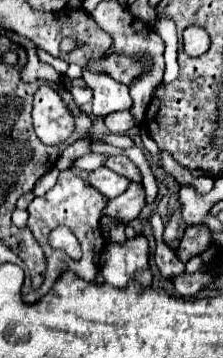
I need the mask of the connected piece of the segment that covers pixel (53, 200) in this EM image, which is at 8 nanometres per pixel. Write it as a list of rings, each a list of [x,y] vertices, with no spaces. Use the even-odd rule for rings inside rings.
[[[72,169],[60,171],[58,183],[46,195],[36,197],[30,203],[30,207],[28,207],[28,213],[30,213],[30,231],[32,231],[32,235],[36,237],[36,241],[40,243],[40,247],[46,253],[48,269],[46,269],[46,279],[44,279],[44,283],[42,283],[40,289],[32,289],[30,287],[30,277],[26,275],[26,287],[24,287],[24,301],[26,303],[34,303],[34,301],[38,301],[38,297],[44,297],[48,293],[48,289],[52,289],[54,281],[60,277],[60,271],[62,273],[64,271],[74,271],[76,277],[84,279],[84,281],[92,281],[96,277],[96,273],[100,271],[100,253],[106,247],[106,241],[104,241],[102,231],[100,231],[100,215],[102,215],[102,209],[106,207],[106,203],[108,203],[108,199],[102,197],[96,189],[92,189],[86,181],[82,181]],[[58,225],[66,225],[76,235],[76,239],[82,245],[82,259],[80,261],[72,261],[70,259],[66,263],[66,267],[64,267],[66,255],[54,251],[48,245],[48,235]]]

